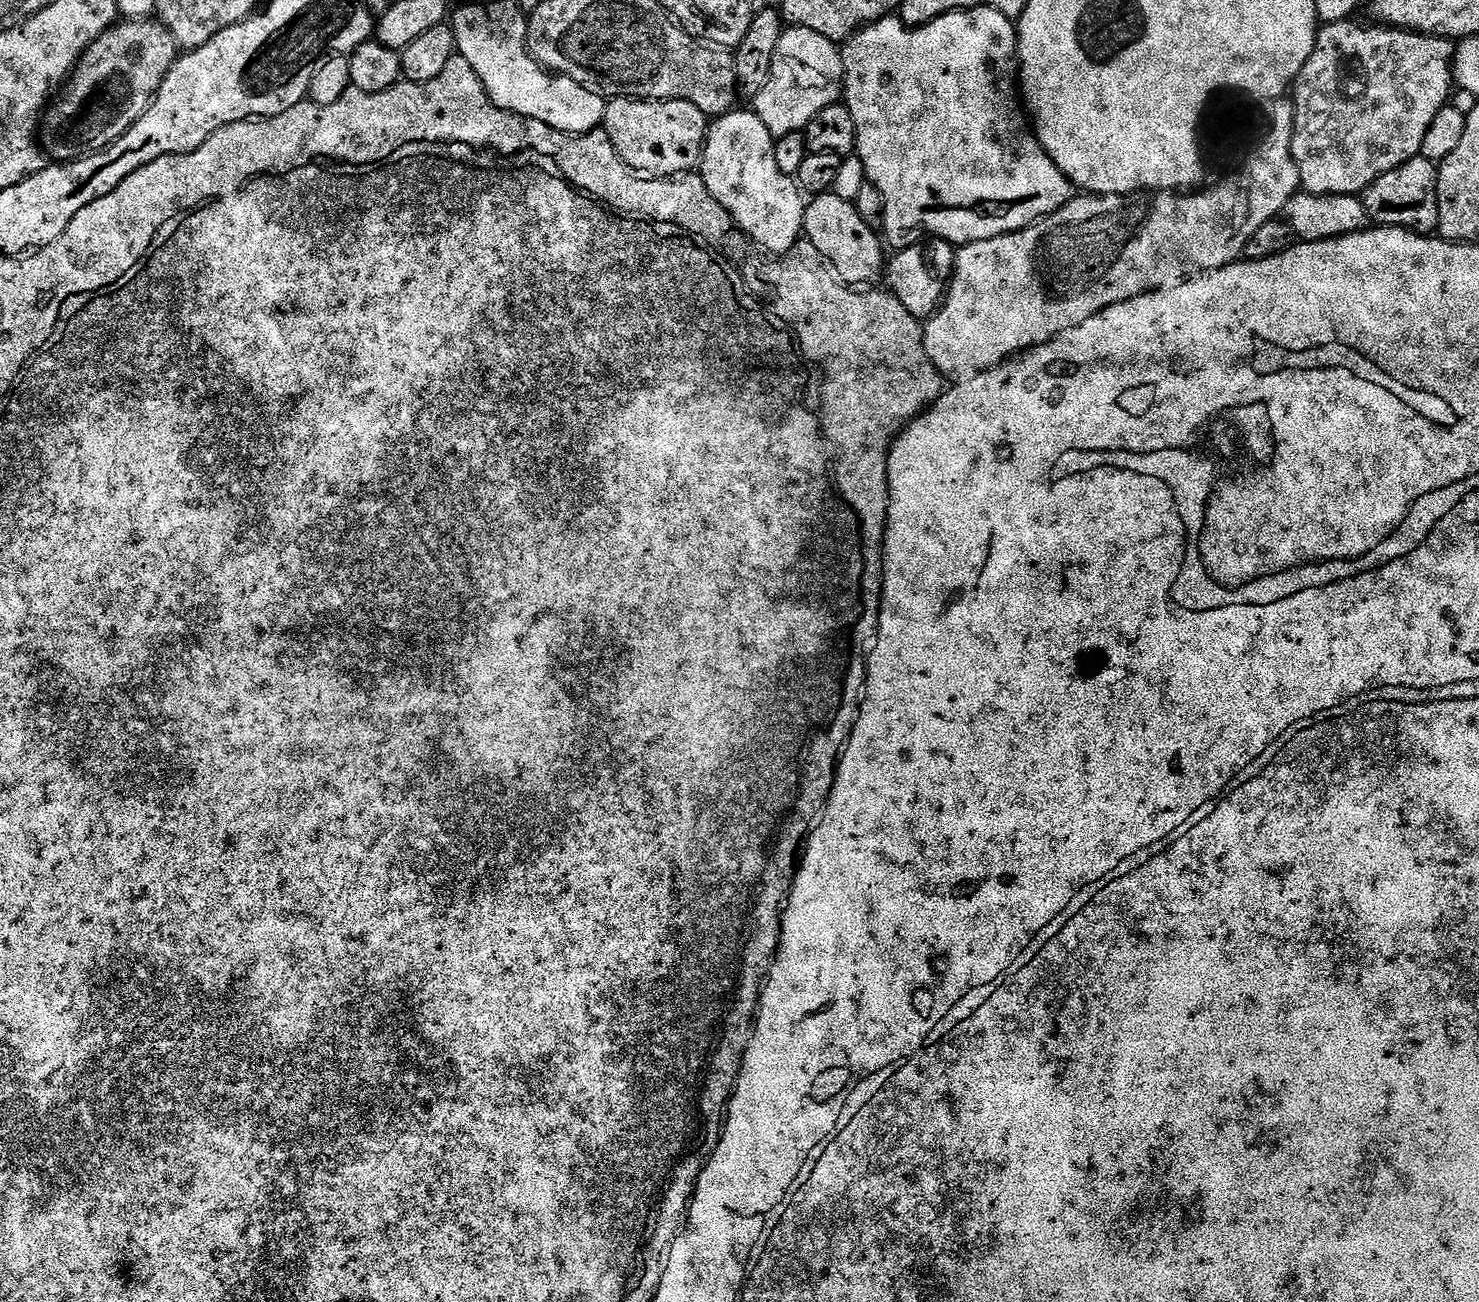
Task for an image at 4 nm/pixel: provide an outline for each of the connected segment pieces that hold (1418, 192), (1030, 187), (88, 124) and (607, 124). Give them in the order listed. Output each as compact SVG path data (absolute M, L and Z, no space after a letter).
M1419 155L1382 174L1382 178L1378 178L1362 193L1369 221L1376 226L1406 228L1410 232L1421 234L1435 233L1438 229L1437 171L1437 165L1433 161Z
M987 6L967 8L964 12L951 12L940 16L921 28L909 28L895 15L885 16L877 24L867 24L859 32L855 32L849 40L843 41L842 55L844 58L842 100L848 105L850 114L854 114L854 126L858 126L855 155L860 156L862 165L865 166L867 183L875 186L878 194L882 194L882 202L886 202L882 236L889 249L908 248L912 244L920 243L925 237L946 240L953 246L982 242L986 238L998 238L1029 228L1031 224L1036 224L1050 214L1062 210L1062 206L1066 206L1074 199L1074 185L1068 181L1066 174L1062 174L1062 170L1058 170L1058 166L1054 166L1050 154L1046 154L1046 150L1038 142L1030 123L1018 87L1018 28L1013 21L998 14L998 10Z
M159 19L124 20L107 28L81 54L71 76L42 117L45 153L53 161L71 162L109 148L146 114L177 59L177 42Z
M618 96L607 101L602 130L633 172L649 178L679 178L699 169L709 127L709 117L690 102Z

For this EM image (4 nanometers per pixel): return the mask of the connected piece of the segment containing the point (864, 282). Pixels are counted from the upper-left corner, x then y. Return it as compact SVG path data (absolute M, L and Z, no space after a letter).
M833 194L811 197L804 210L803 235L814 246L814 250L818 250L818 254L822 254L822 258L828 261L832 271L846 284L868 286L876 282L879 276L881 279L885 275L885 245L877 229L866 226L866 222L862 222L862 214L858 214L855 203L851 200L843 200Z

